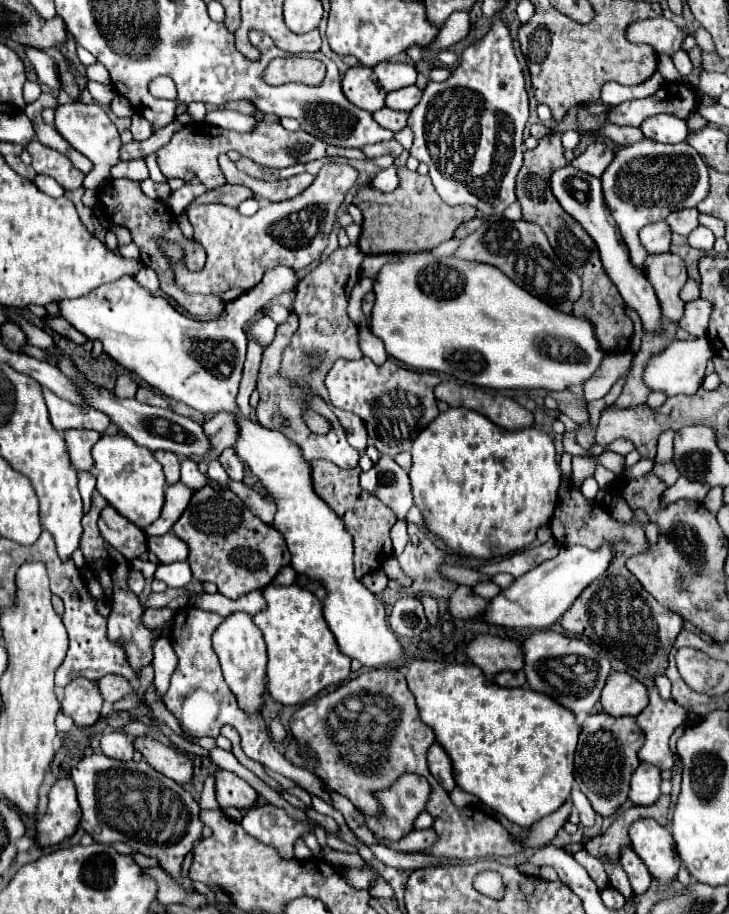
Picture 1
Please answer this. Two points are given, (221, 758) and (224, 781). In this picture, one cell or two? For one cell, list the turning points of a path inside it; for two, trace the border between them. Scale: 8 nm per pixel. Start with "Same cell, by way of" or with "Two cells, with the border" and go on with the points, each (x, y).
Two cells, with the border (216, 769), (234, 772), (234, 774), (237, 774), (242, 780), (250, 784), (260, 798)

